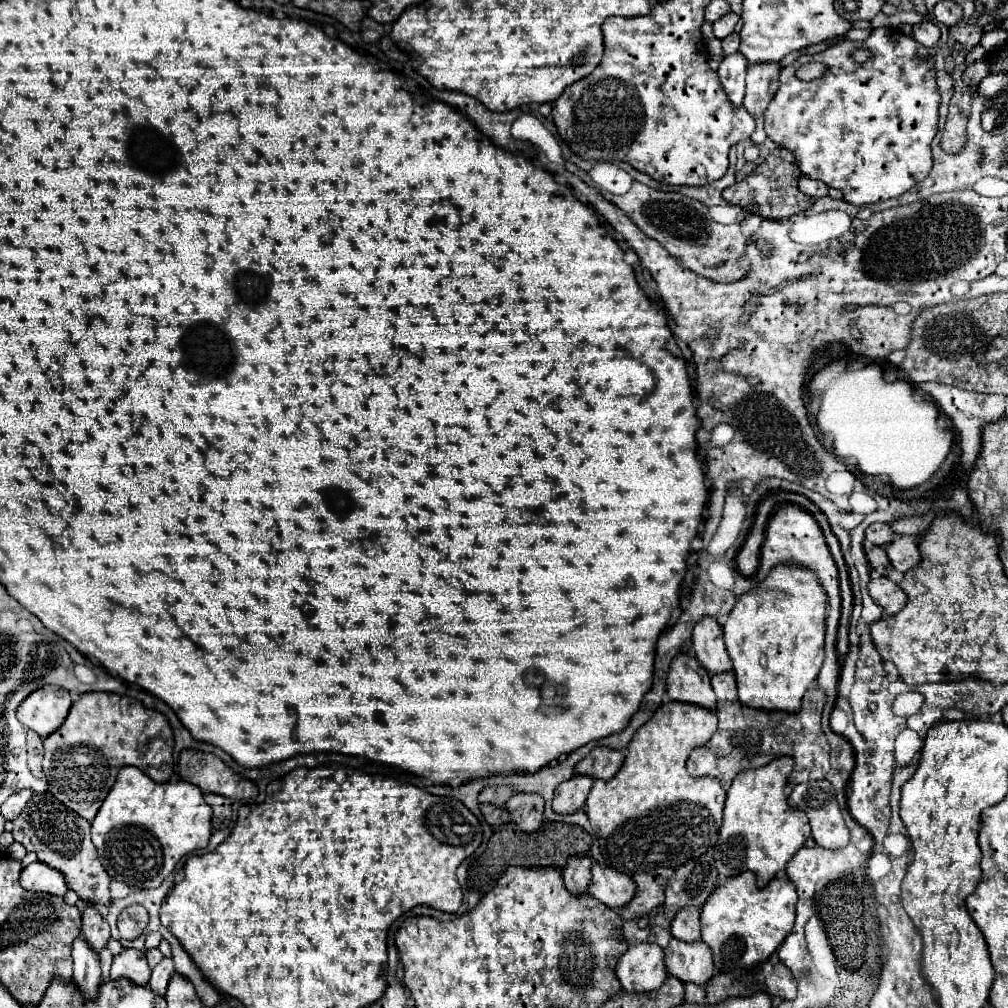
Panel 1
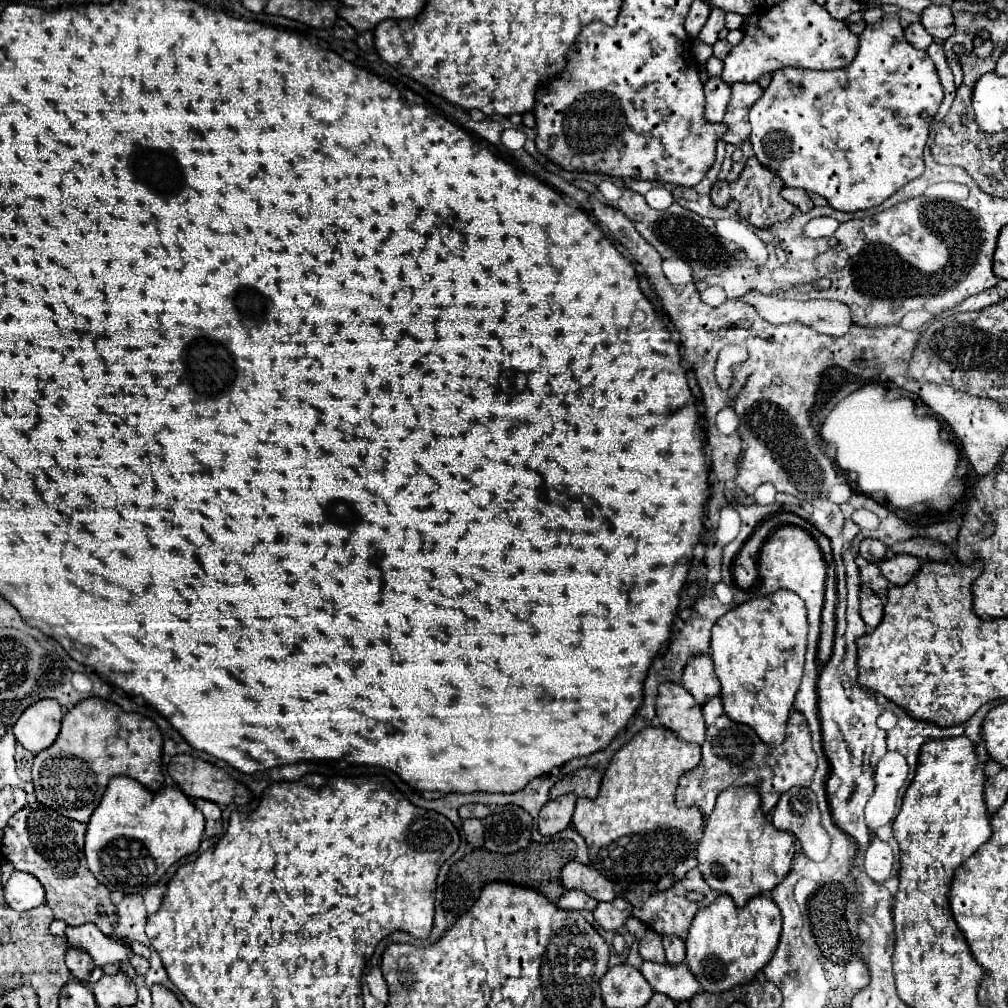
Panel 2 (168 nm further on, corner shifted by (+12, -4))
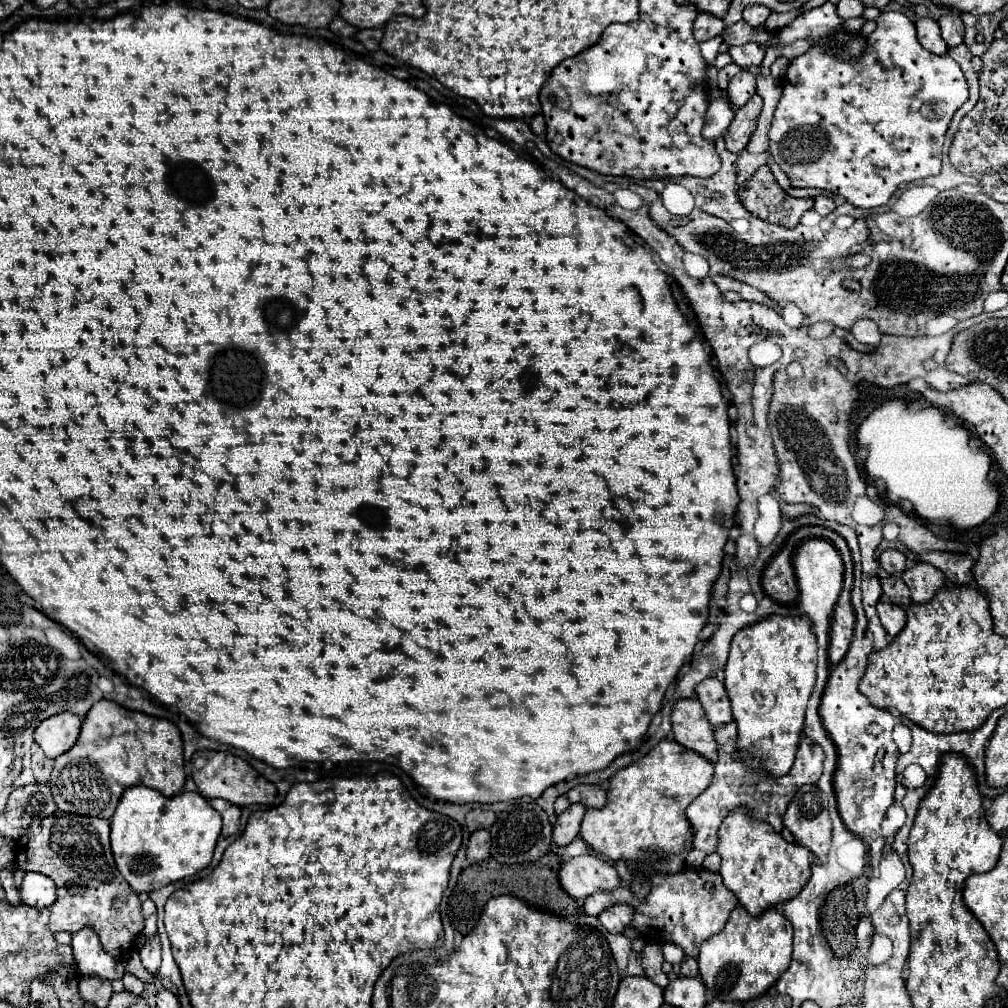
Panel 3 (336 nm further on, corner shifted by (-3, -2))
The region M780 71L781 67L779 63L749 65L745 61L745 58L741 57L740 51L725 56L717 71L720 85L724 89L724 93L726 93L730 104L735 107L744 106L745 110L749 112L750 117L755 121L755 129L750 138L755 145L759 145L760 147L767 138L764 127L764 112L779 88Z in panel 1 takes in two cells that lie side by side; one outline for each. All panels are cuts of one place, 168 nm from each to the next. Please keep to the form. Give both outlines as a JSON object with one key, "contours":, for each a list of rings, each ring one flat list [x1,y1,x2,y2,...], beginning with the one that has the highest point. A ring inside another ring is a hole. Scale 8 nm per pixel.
{"contours":[[[739,51,725,56,718,68,717,77,732,106,743,106,748,66,749,63,741,57]],[[779,63,749,65,747,69,743,106,755,121,755,129,750,138,755,145,760,147,767,138,764,127,764,112,779,88,780,71]]]}

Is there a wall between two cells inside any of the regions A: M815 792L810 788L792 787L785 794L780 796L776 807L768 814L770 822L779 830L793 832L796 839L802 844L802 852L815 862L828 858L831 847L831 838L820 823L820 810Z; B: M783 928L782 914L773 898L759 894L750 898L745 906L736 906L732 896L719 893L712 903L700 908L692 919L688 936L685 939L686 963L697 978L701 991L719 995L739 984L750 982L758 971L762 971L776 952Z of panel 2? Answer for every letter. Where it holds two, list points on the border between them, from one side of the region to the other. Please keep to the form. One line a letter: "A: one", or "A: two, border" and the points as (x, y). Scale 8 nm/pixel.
A: one
B: one

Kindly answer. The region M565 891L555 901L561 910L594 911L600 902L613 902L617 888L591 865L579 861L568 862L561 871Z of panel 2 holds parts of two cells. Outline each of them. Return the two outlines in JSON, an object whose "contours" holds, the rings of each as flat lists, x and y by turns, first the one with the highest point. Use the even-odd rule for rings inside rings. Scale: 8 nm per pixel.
{"contours":[[[579,861,568,862,561,871,561,882,564,889,584,890,588,896,598,903,613,902,617,896,617,888,609,878,604,877,591,865,586,866]],[[565,889,562,896,555,901,561,910,594,911,598,902,579,889]]]}

